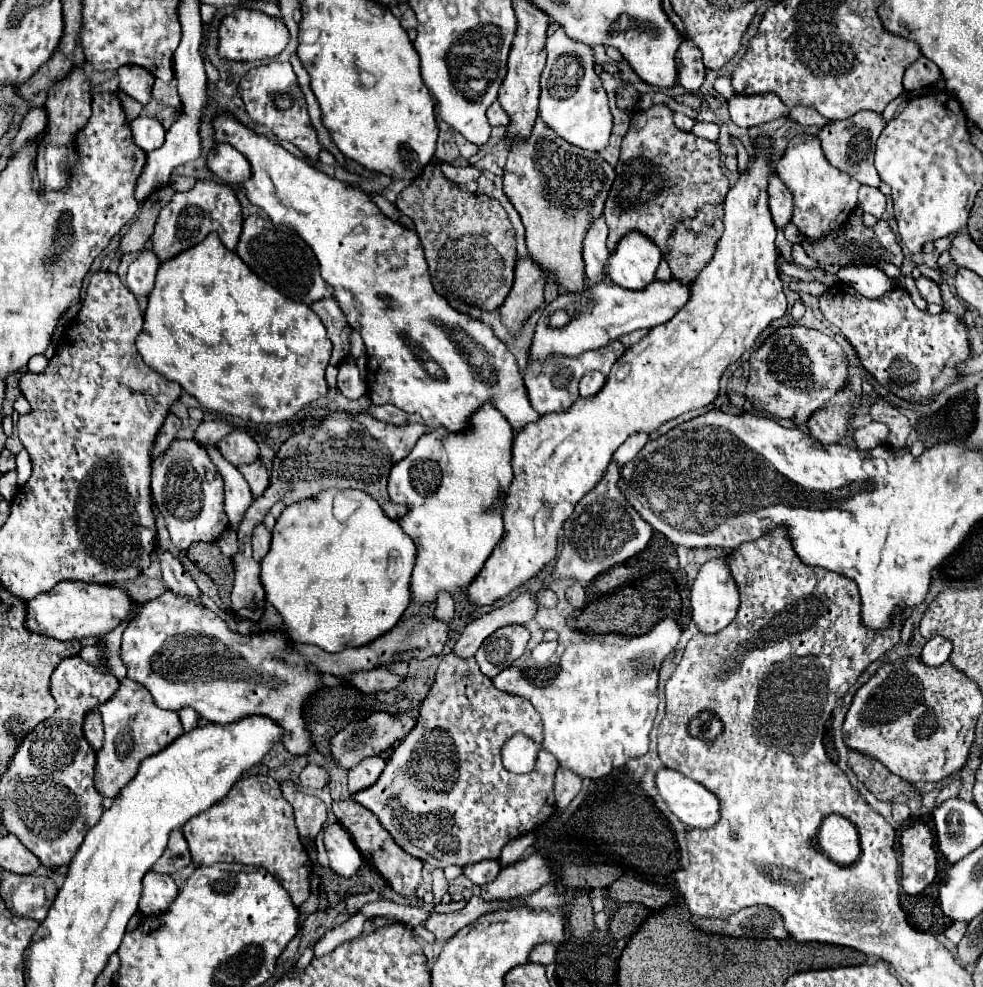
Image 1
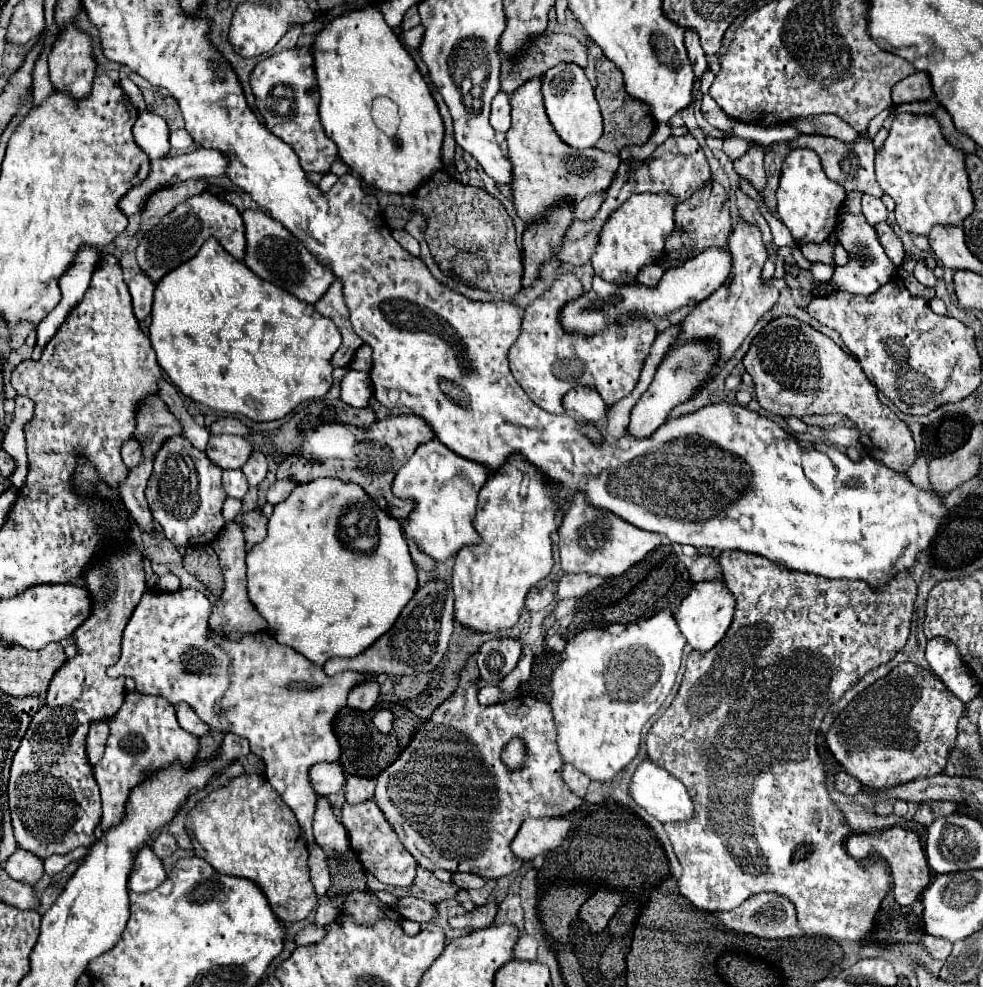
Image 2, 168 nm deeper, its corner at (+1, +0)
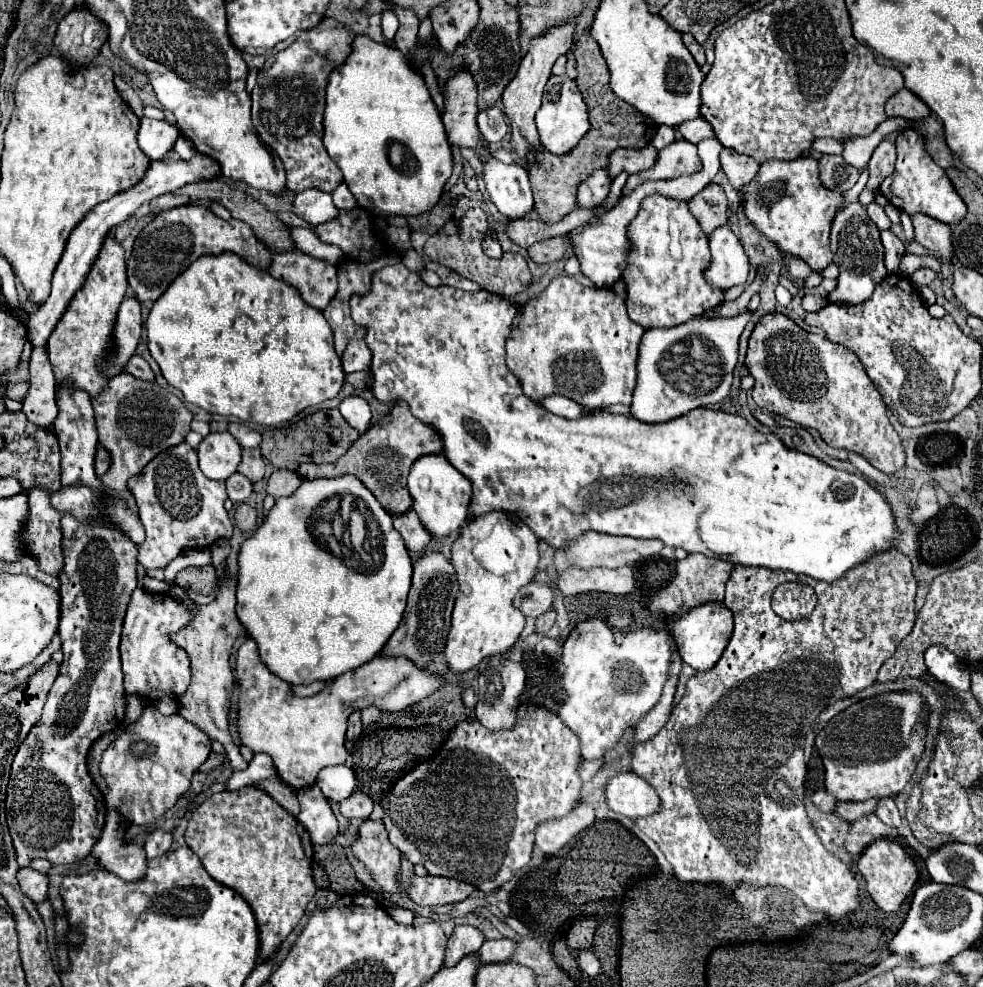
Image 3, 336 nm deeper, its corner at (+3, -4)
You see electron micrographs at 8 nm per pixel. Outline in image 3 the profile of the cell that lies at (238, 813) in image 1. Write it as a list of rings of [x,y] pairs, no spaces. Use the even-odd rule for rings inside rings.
[[[244,786],[232,792],[220,792],[210,796],[198,808],[192,810],[188,828],[186,828],[186,844],[200,858],[206,872],[220,884],[236,890],[240,896],[248,900],[252,906],[258,930],[260,930],[260,956],[272,956],[284,938],[298,926],[302,920],[308,902],[316,894],[316,884],[312,876],[312,842],[308,832],[292,814],[288,814],[274,798],[270,798],[264,790],[256,786]]]

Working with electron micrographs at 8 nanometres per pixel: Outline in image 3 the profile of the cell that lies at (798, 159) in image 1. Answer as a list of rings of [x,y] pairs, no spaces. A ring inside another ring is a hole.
[[[796,158],[796,162],[764,162],[758,176],[742,188],[744,210],[750,222],[762,230],[782,252],[794,254],[810,264],[812,270],[824,270],[832,262],[830,228],[832,216],[842,202],[842,194],[822,186],[816,158]]]

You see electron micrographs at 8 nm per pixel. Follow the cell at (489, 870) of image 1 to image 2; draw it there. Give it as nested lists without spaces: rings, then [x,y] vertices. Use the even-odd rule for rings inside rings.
[[[456,872],[456,874],[452,874],[452,884],[456,884],[462,890],[472,890],[472,888],[482,888],[484,880],[478,878],[478,876],[474,876],[474,874]]]

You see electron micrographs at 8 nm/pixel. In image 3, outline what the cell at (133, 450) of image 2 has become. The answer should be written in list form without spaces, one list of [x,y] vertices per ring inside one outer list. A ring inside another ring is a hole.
[[[100,446],[96,450],[96,474],[104,476],[110,466],[112,466],[112,456],[108,454],[108,450],[104,450],[104,446]]]

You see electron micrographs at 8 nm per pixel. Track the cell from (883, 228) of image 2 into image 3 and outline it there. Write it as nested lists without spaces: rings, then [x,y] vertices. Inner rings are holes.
[[[884,230],[882,232],[882,244],[884,244],[884,258],[886,258],[888,272],[898,272],[900,260],[904,256],[904,244],[902,244],[902,240],[894,232]]]

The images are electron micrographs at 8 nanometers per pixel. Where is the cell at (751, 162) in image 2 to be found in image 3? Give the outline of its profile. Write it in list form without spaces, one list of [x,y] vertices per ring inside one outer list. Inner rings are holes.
[[[728,148],[722,150],[720,154],[720,164],[722,164],[722,170],[726,172],[730,184],[740,190],[742,186],[746,186],[746,182],[752,182],[752,178],[758,174],[760,170],[760,162],[756,162],[754,158],[750,156],[744,156],[744,154],[738,154],[738,152],[732,152]]]

